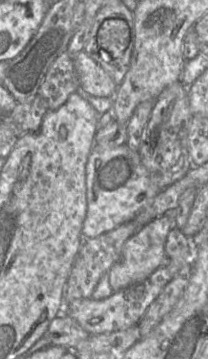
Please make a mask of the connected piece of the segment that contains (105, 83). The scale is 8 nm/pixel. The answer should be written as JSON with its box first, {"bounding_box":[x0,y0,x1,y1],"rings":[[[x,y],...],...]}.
{"bounding_box":[73,51,117,97],"rings":[[[84,51],[73,56],[80,89],[94,97],[113,97],[117,85],[111,75]]]}

